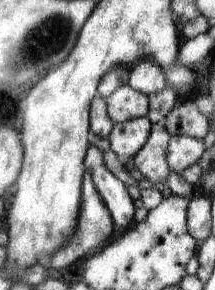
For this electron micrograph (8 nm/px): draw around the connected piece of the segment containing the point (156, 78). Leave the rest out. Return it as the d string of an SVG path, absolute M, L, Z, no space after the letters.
M139 61L139 64L130 66L129 71L128 85L147 96L169 86L160 66L150 61Z

